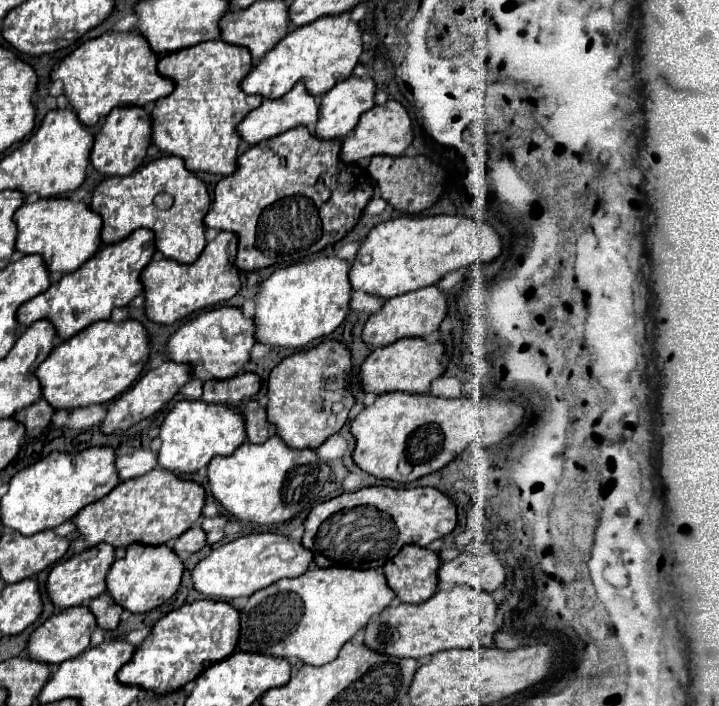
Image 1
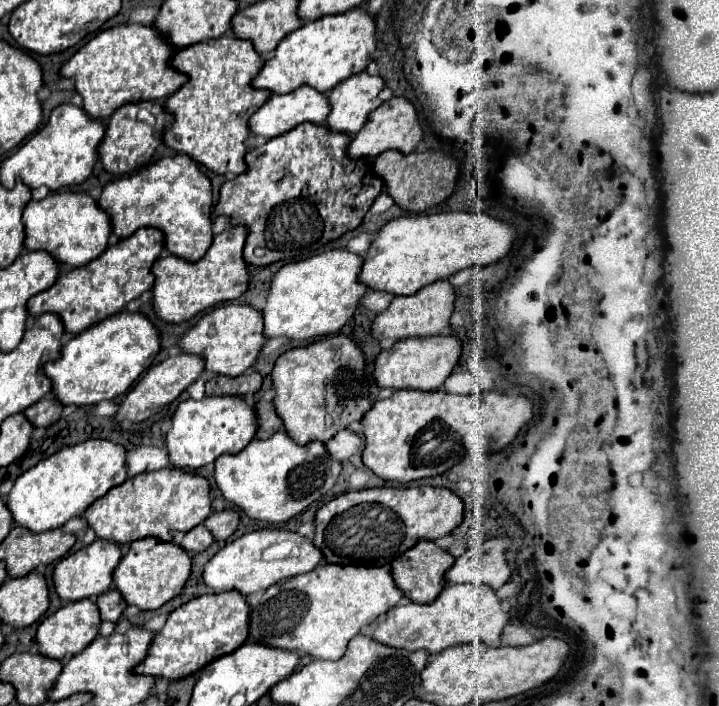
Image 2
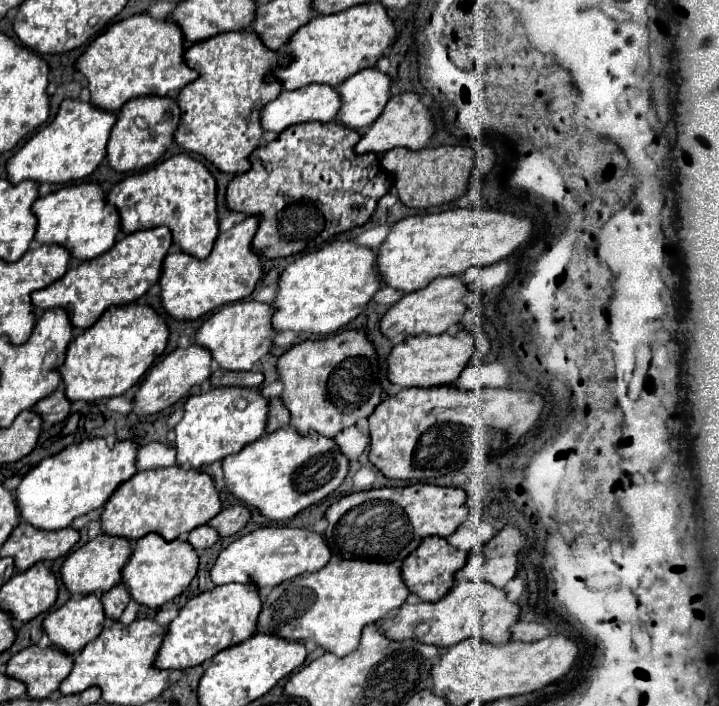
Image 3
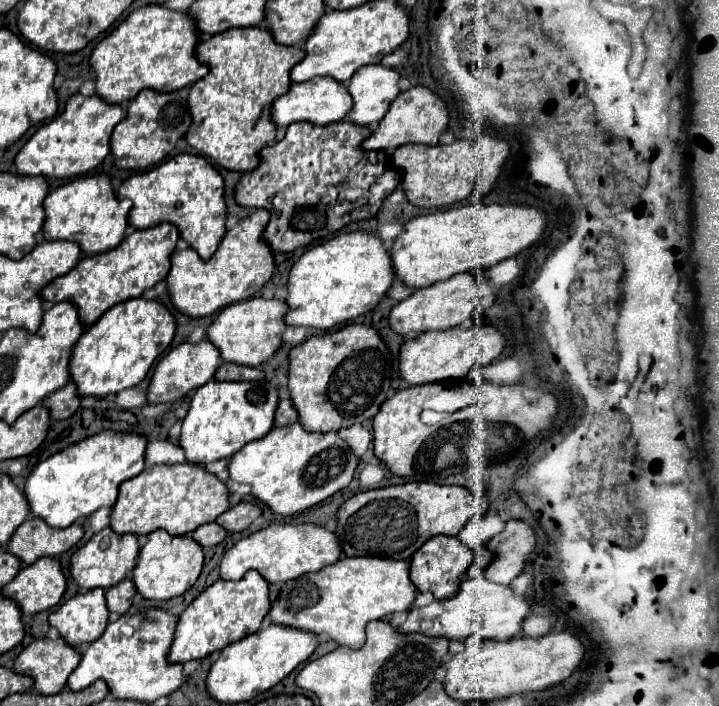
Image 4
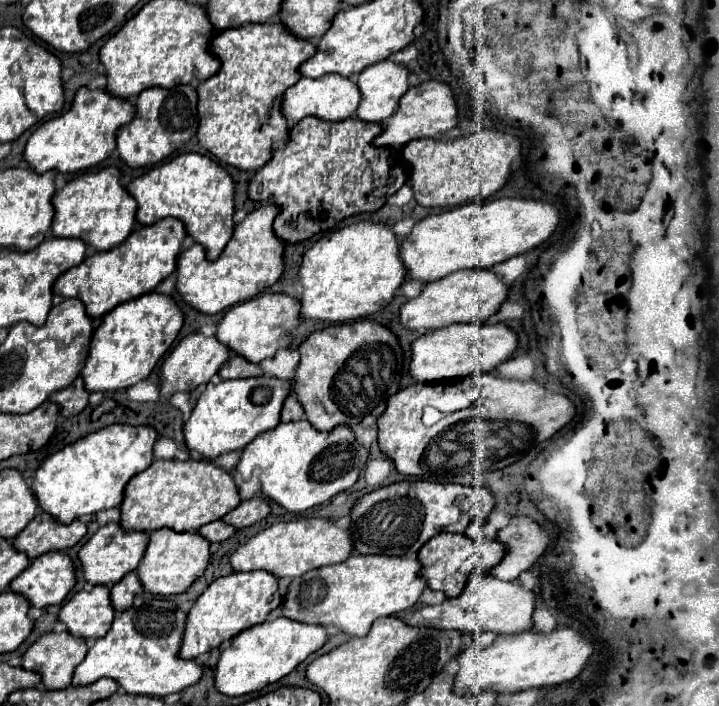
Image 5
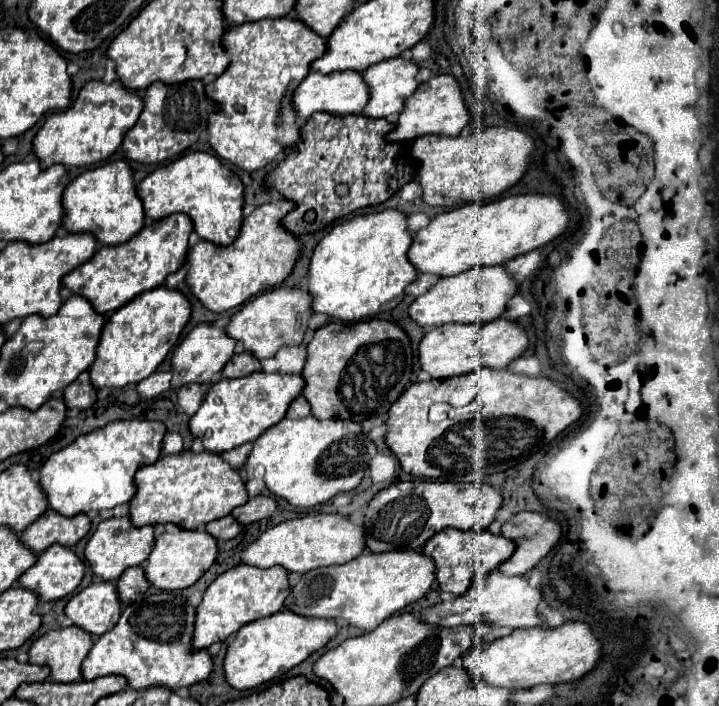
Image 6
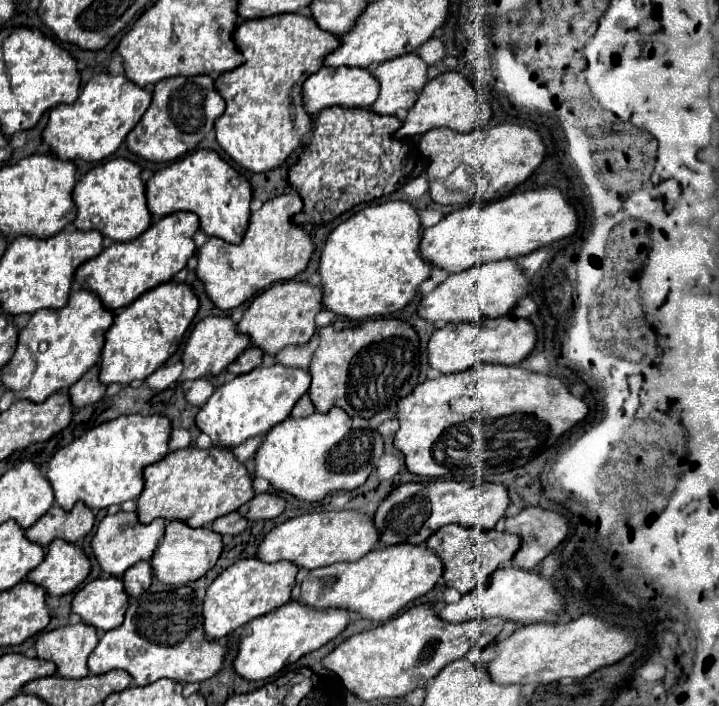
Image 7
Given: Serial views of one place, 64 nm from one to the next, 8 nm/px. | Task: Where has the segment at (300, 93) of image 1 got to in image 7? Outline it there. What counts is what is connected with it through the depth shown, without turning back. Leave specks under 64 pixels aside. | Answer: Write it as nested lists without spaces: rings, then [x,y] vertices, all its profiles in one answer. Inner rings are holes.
[[[322,68],[304,82],[304,106],[308,114],[316,114],[324,108],[370,108],[380,94],[380,84],[368,68]]]

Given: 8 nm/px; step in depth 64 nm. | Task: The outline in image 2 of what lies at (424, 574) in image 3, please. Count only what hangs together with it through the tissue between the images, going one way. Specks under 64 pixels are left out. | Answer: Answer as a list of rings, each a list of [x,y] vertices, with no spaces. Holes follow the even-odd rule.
[[[424,540],[420,544],[416,544],[414,548],[410,548],[408,552],[404,552],[402,556],[398,556],[394,562],[392,562],[392,574],[394,574],[394,580],[396,580],[396,586],[404,590],[404,594],[414,600],[414,602],[432,602],[446,586],[446,580],[444,580],[444,572],[448,572],[448,568],[452,568],[452,564],[456,562],[456,558],[436,546],[434,542],[430,540]]]

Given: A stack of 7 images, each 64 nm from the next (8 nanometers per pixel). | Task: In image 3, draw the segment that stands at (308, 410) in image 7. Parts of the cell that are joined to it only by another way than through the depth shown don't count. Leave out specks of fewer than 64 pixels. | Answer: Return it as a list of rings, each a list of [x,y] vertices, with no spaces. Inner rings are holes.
[[[280,396],[272,398],[272,406],[270,406],[270,414],[268,414],[268,432],[274,432],[288,424],[290,424],[290,412],[288,412],[286,404],[282,402]]]

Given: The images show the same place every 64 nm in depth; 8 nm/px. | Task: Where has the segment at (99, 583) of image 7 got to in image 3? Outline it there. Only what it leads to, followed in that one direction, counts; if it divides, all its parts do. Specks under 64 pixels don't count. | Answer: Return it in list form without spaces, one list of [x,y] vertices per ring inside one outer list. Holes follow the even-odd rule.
[[[96,594],[82,596],[80,600],[70,598],[62,608],[50,612],[44,618],[44,632],[50,636],[52,646],[56,646],[68,654],[74,654],[74,652],[80,652],[88,642],[92,642],[104,630],[104,618],[106,618],[104,606],[100,604],[100,598]]]

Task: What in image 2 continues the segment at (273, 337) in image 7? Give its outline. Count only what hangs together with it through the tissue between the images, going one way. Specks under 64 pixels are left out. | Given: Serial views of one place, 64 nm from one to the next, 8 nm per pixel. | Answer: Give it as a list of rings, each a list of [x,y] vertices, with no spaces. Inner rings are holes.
[[[226,304],[210,310],[180,340],[182,352],[204,356],[206,370],[224,376],[240,376],[248,372],[254,366],[264,344],[266,340],[264,340],[264,324],[260,324],[260,310],[248,304]]]

